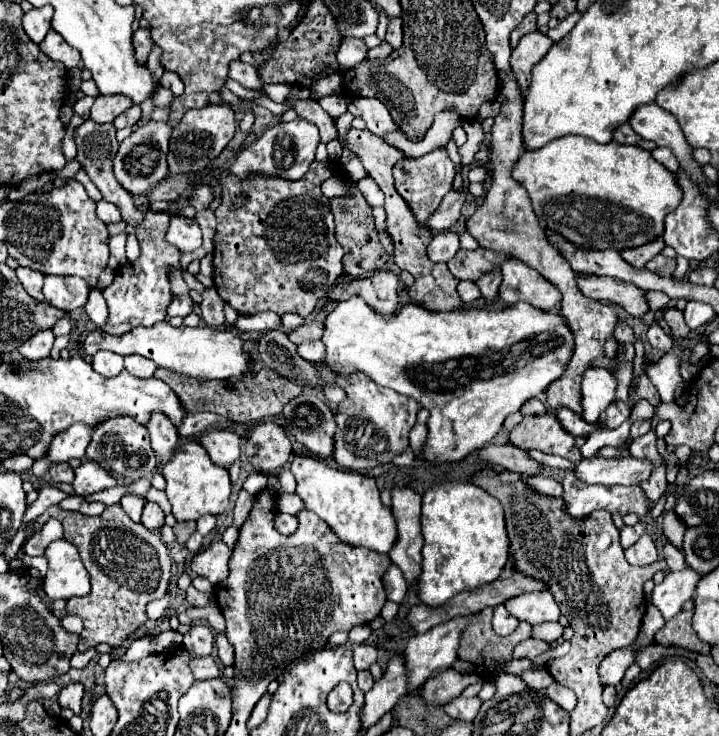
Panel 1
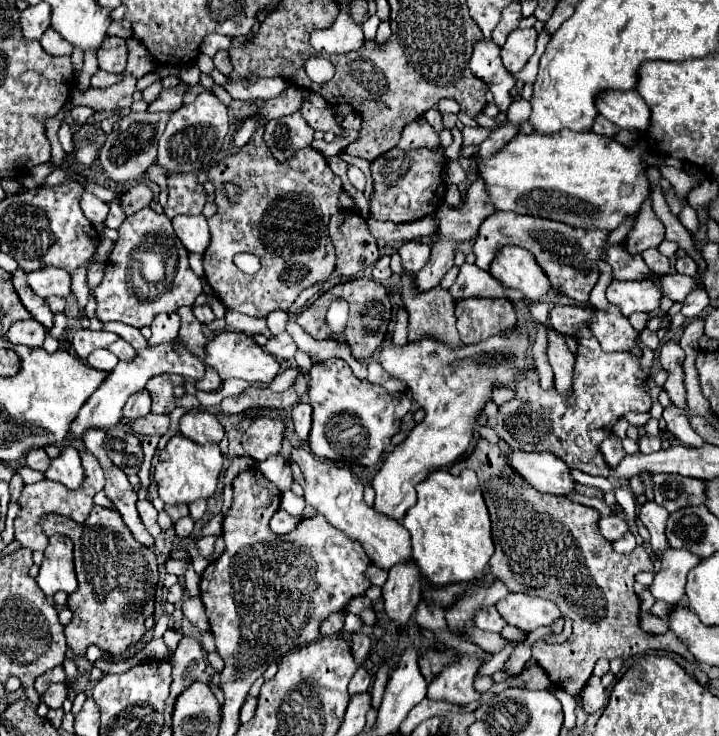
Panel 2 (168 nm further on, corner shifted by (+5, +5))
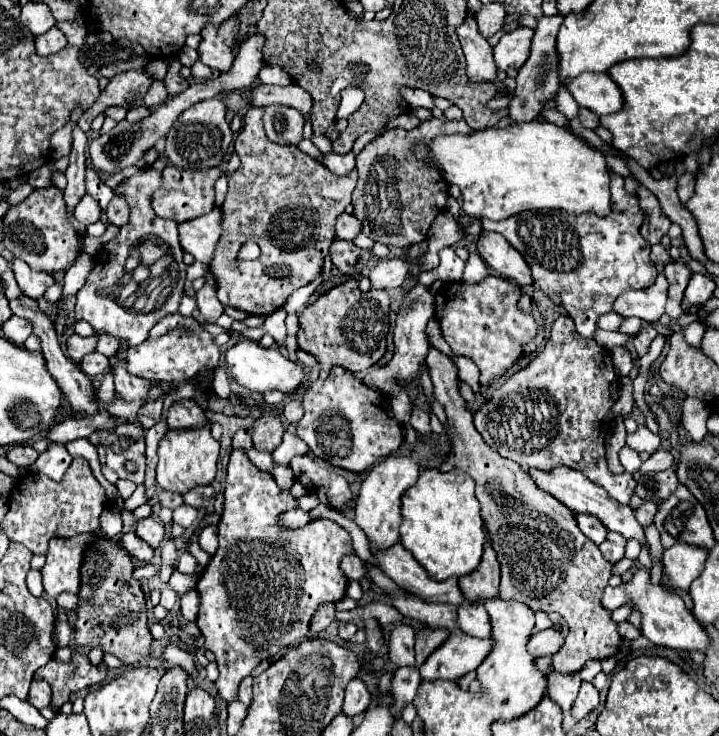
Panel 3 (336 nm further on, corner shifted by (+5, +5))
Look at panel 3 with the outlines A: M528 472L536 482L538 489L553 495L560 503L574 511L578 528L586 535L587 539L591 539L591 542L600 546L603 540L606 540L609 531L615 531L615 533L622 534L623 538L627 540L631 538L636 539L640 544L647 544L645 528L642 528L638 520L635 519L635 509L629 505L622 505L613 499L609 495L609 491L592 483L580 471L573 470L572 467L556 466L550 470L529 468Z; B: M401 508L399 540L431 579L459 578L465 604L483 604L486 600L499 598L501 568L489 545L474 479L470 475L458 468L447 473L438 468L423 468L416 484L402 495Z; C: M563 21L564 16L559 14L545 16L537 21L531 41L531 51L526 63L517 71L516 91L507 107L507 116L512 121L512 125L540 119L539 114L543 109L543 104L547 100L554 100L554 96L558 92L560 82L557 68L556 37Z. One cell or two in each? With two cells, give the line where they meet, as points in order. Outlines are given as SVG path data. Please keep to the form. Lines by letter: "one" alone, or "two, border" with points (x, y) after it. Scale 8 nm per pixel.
A: two, border (576, 514), (585, 513), (594, 516), (608, 532)
B: two, border (487, 541), (484, 543), (478, 566), (468, 574), (458, 577)
C: one

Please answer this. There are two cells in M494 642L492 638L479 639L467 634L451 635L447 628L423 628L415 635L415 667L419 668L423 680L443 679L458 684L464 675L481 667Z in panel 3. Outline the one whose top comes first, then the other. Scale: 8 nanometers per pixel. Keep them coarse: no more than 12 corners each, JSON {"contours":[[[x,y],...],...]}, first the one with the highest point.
{"contours":[[[423,628],[415,635],[415,667],[445,643],[447,628]],[[449,634],[419,667],[426,681],[458,684],[481,667],[494,642]]]}

